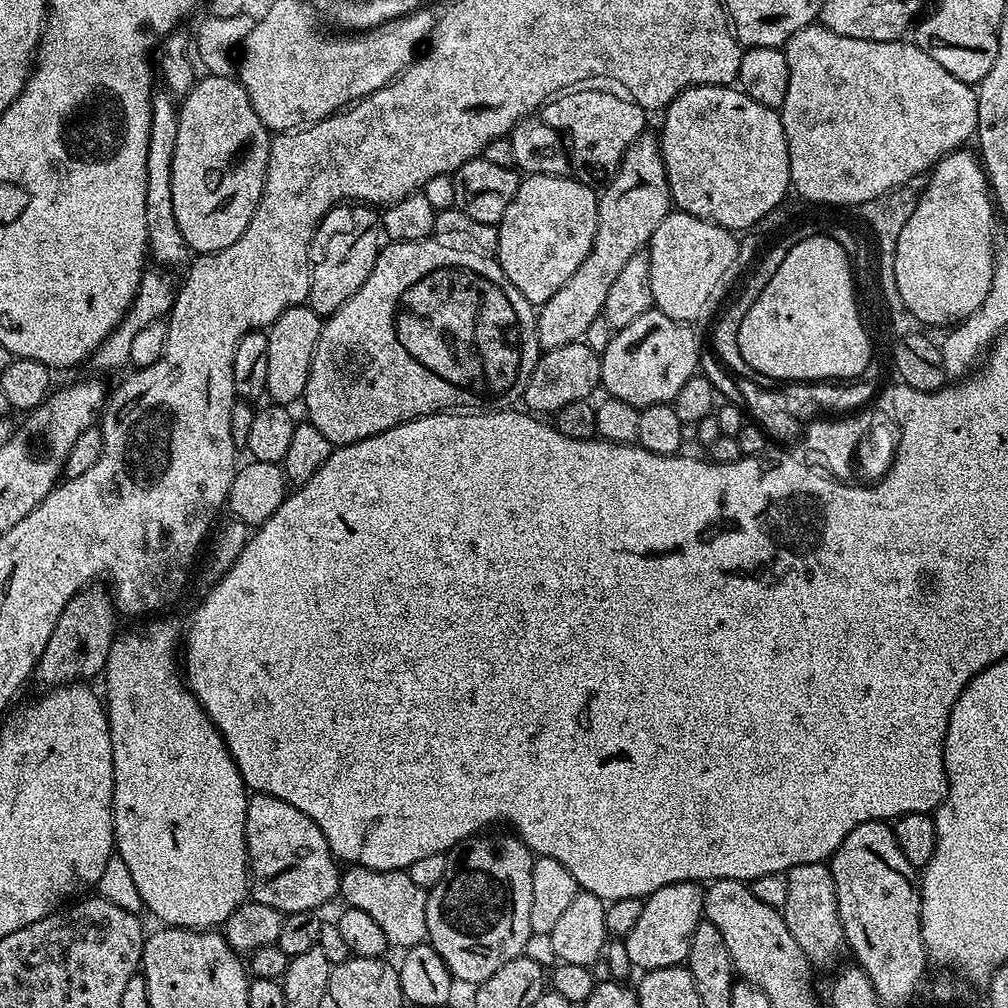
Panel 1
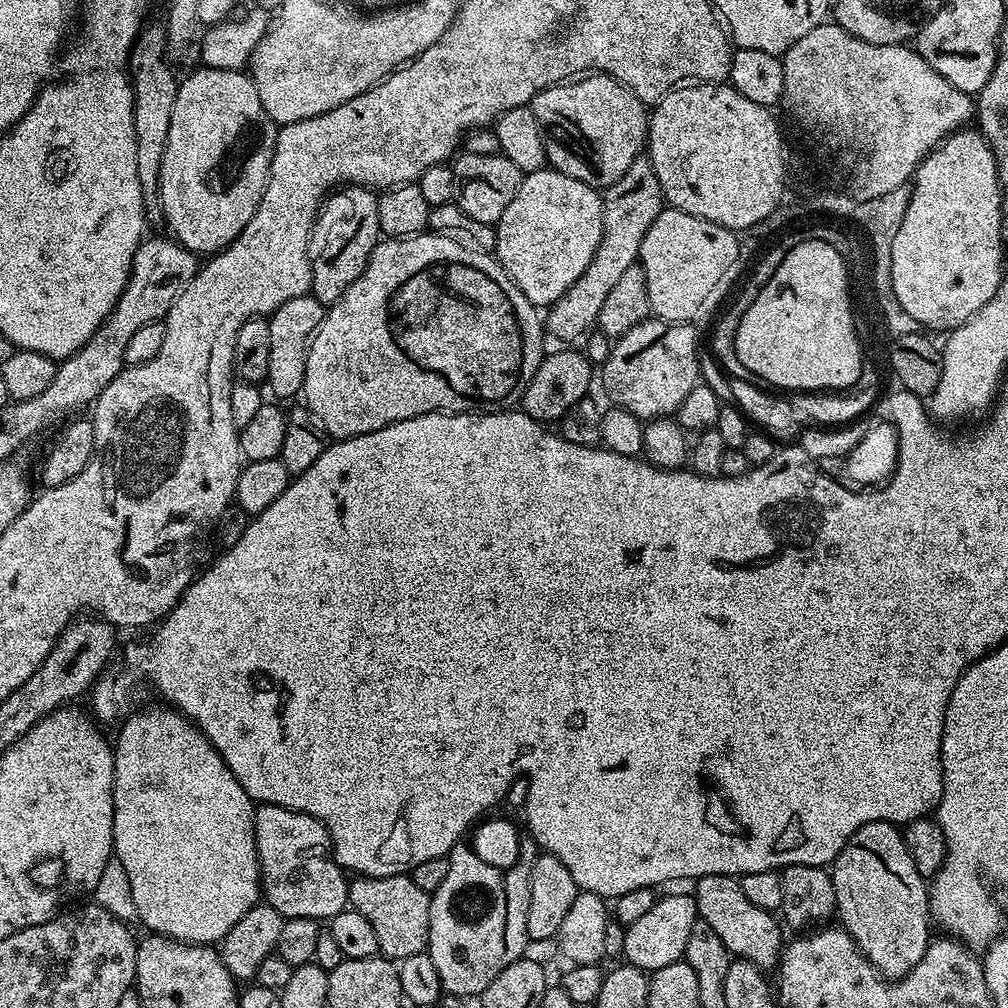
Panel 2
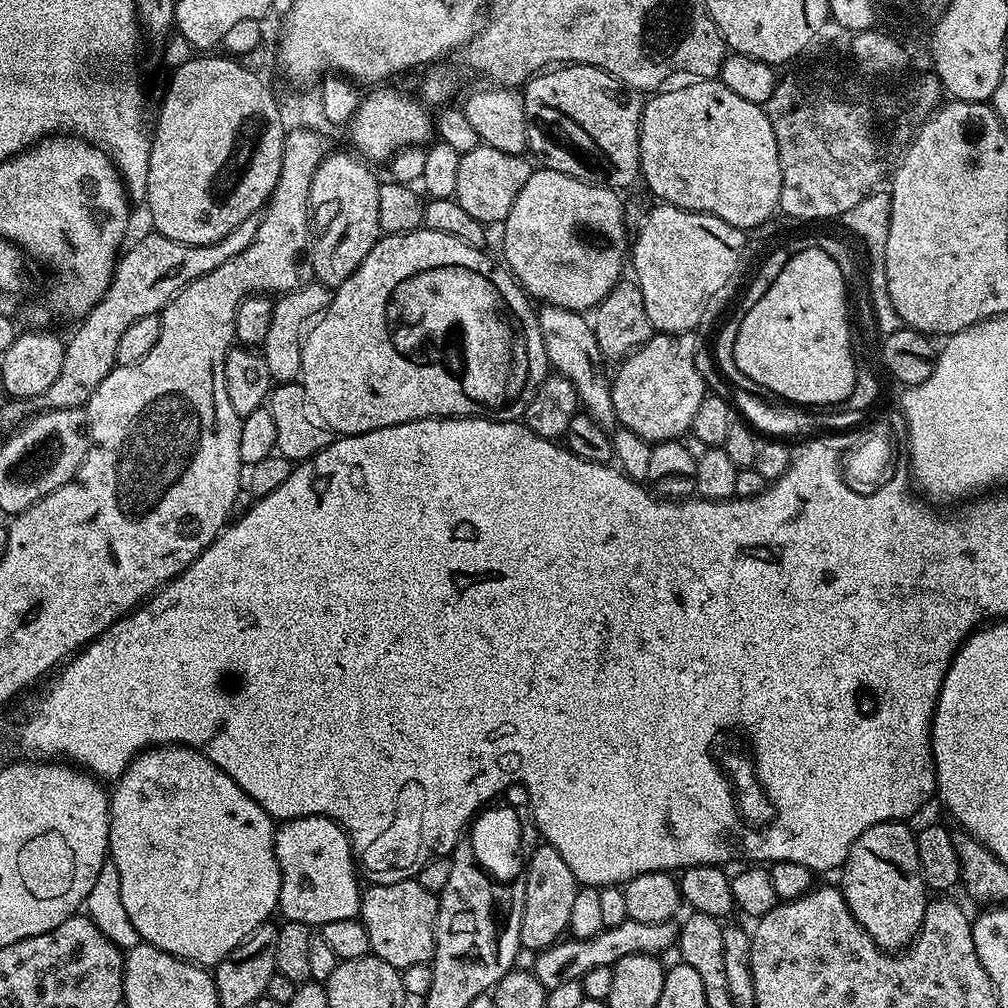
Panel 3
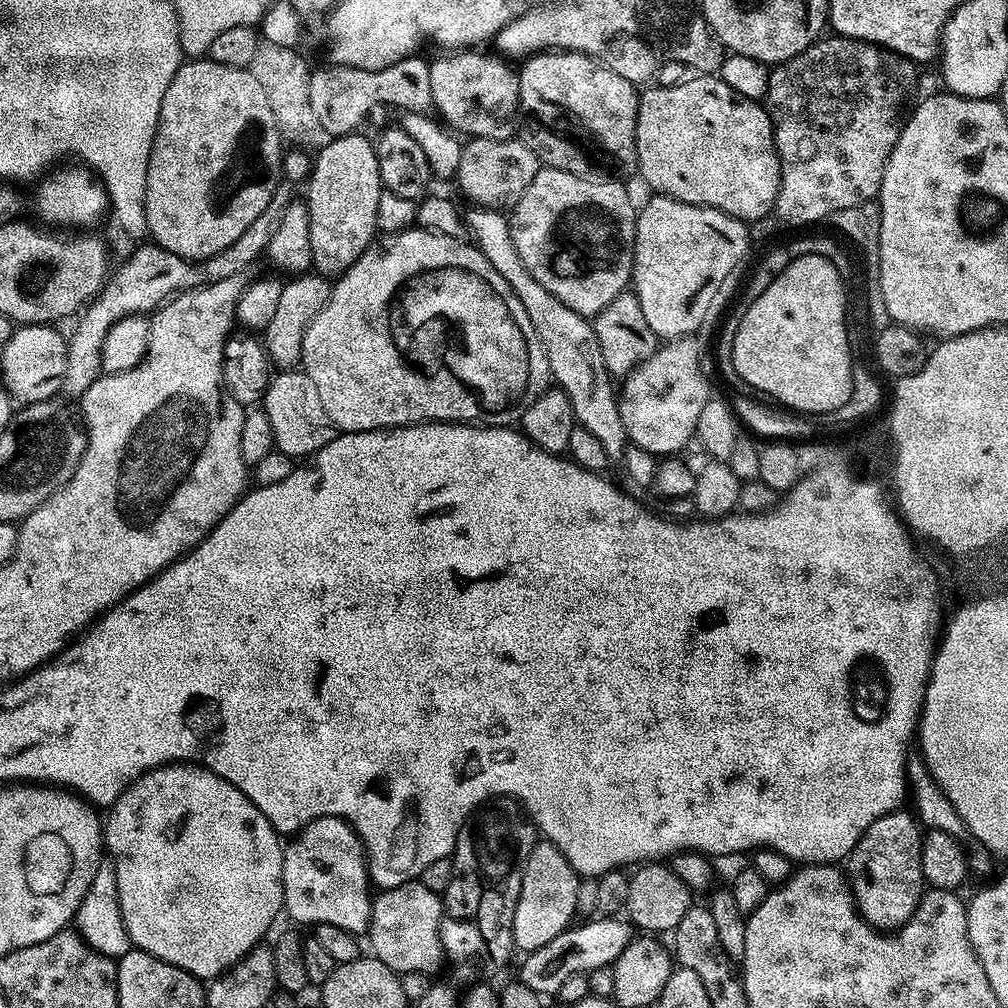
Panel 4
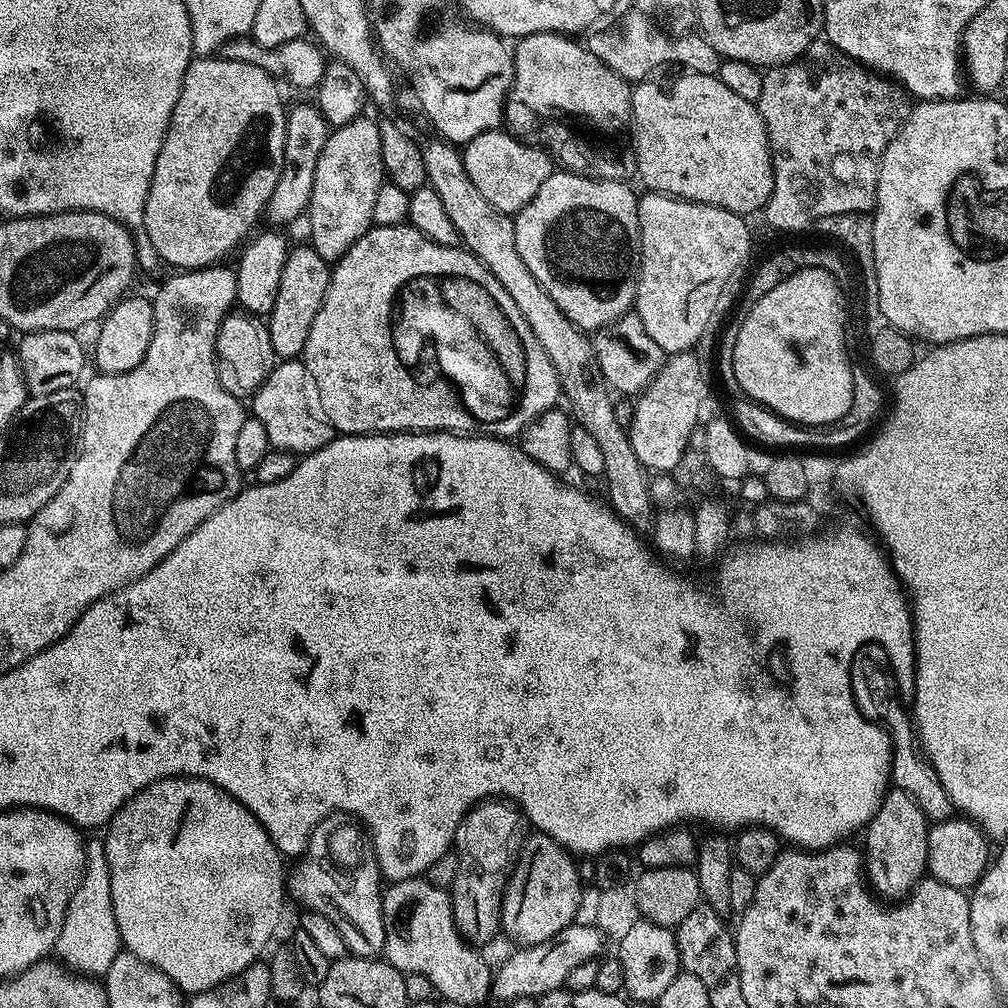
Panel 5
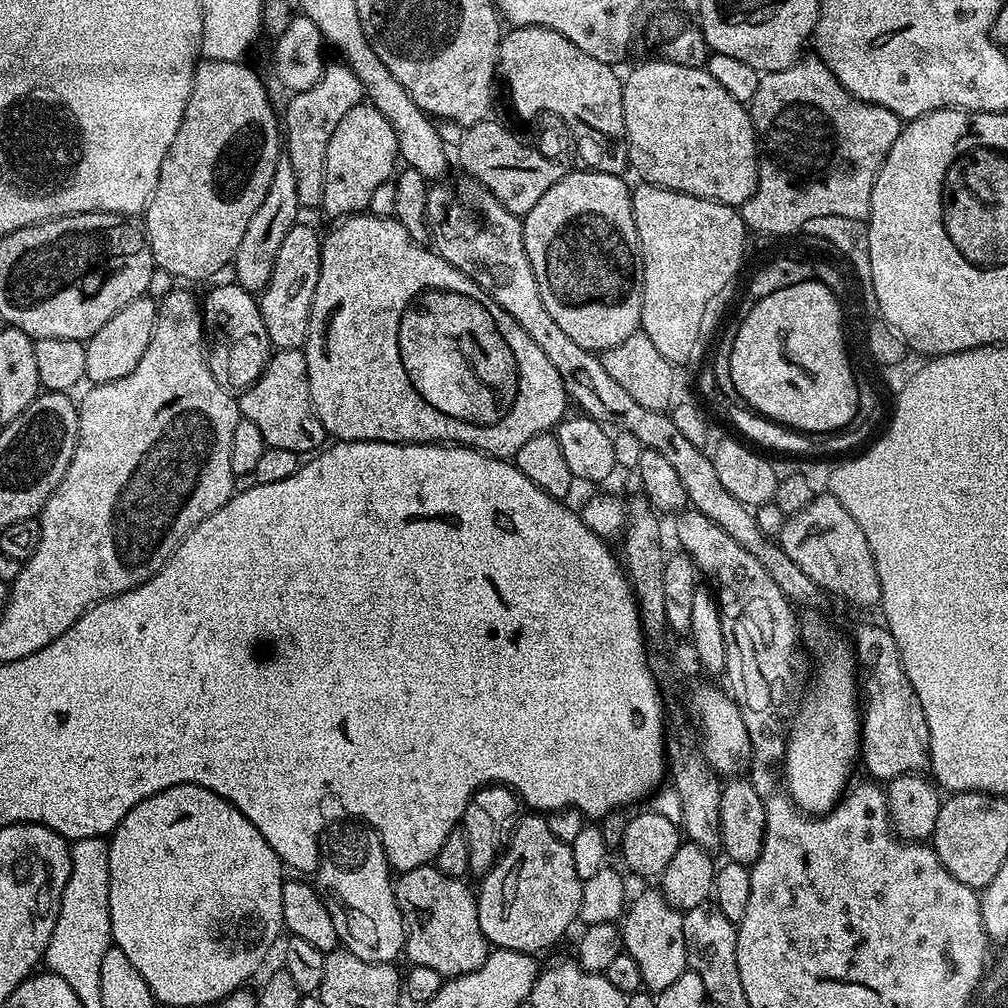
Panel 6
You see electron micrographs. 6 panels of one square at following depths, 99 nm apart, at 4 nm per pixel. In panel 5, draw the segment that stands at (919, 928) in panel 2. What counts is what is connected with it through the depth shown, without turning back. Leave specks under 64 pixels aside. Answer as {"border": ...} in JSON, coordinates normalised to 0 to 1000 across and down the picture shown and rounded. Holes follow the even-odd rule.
{"border":[[[882,781],[867,812],[859,818],[861,831],[855,836],[860,872],[874,890],[896,891],[913,876],[921,860],[922,820],[923,814],[911,796],[893,782]]]}

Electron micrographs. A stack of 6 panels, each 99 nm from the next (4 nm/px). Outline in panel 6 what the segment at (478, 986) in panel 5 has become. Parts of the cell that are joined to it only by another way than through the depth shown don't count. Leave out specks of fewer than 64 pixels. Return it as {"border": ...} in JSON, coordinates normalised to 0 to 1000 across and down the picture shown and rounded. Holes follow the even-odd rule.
{"border":[[[420,857],[392,870],[395,903],[401,912],[400,947],[415,958],[427,958],[441,970],[461,968],[483,950],[484,932],[478,927],[472,902],[473,890],[457,871],[446,871],[429,857]]]}

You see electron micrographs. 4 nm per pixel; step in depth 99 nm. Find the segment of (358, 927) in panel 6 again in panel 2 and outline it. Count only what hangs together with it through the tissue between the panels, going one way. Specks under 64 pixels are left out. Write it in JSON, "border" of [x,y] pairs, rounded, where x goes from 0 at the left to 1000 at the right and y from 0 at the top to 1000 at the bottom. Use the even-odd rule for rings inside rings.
{"border":[[[258,798],[254,802],[254,838],[260,866],[260,889],[276,907],[287,913],[292,911],[308,911],[314,915],[324,915],[337,905],[342,904],[345,897],[345,878],[342,862],[333,856],[327,844],[325,824],[317,814],[302,806],[293,806],[280,800]]]}

